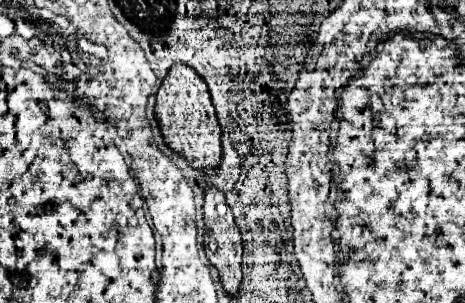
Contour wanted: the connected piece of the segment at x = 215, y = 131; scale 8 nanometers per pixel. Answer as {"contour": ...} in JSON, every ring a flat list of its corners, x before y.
{"contour":[[174,66,164,78,156,96,156,118,160,132,170,150,178,152,188,164,204,174,222,164,222,130,204,80,188,66]]}

